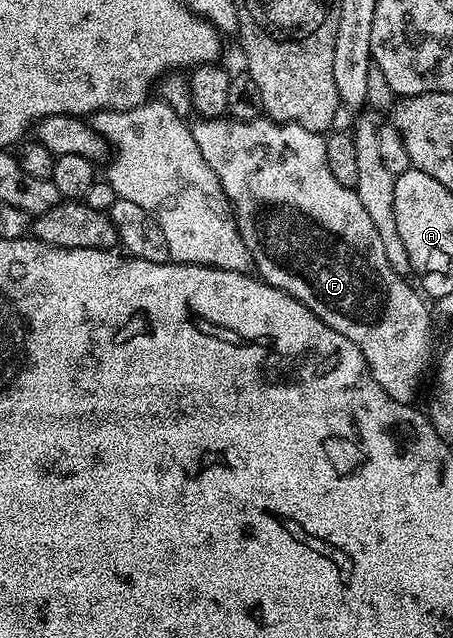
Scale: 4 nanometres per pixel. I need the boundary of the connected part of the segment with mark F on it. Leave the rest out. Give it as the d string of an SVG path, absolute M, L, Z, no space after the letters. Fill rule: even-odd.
M228 117L198 118L196 122L192 124L195 145L199 145L199 153L203 153L203 161L207 161L207 165L211 165L215 177L219 177L219 185L223 189L223 193L229 198L233 209L233 218L237 221L237 231L241 234L243 245L247 245L255 271L257 267L256 274L272 287L278 287L280 291L286 291L291 297L298 299L303 306L311 309L311 313L315 313L315 317L319 317L327 326L335 329L335 333L347 337L347 341L351 341L359 349L359 353L363 353L372 382L379 384L395 401L412 404L413 398L417 395L417 382L424 377L425 370L430 370L431 360L435 355L435 349L433 351L434 316L431 314L430 304L423 298L422 292L414 284L413 288L411 284L407 283L409 281L406 276L395 273L395 269L391 269L391 261L387 261L383 241L379 241L379 233L375 233L375 224L367 214L367 209L363 209L363 201L359 201L356 190L347 185L339 185L339 181L335 181L335 177L327 165L326 136L319 131L303 129L303 125L276 123L275 120L268 117L251 120Z

